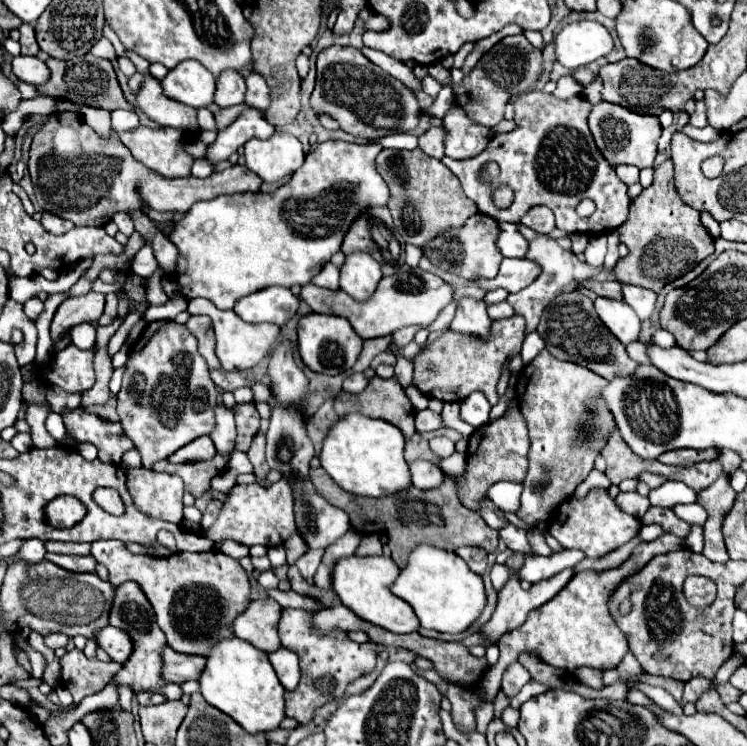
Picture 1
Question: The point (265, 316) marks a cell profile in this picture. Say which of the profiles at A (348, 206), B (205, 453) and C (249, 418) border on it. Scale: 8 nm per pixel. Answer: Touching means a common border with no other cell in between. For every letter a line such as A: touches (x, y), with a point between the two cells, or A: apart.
A: touches (259, 290)
B: apart
C: apart

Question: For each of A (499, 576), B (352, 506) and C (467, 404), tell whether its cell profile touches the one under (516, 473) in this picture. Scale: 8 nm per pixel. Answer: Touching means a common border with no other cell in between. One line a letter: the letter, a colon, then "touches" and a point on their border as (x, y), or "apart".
A: apart
B: touches (459, 498)
C: touches (481, 424)

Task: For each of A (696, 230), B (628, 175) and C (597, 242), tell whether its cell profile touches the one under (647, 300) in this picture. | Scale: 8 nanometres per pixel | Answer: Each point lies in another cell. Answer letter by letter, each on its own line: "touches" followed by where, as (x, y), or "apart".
A: touches (640, 286)
B: apart
C: apart

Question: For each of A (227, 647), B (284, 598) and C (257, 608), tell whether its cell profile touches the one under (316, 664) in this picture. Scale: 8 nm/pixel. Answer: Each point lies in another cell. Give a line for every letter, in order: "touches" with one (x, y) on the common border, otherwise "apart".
A: touches (284, 703)
B: touches (299, 608)
C: touches (277, 628)

